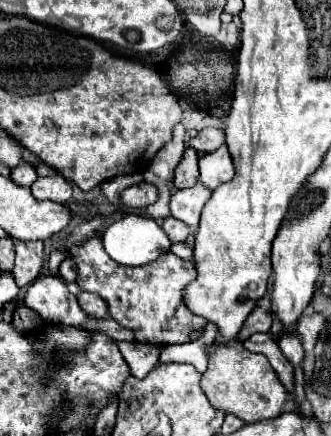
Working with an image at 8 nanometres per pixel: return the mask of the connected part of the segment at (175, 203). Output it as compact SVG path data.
M196 183L190 189L178 189L172 199L170 199L170 211L172 217L184 221L188 227L196 229L198 221L200 221L200 211L204 207L204 203L210 199L212 191L208 191L208 187L204 187L202 183Z

